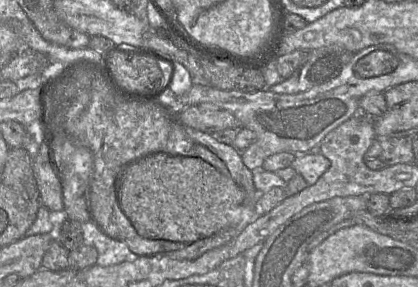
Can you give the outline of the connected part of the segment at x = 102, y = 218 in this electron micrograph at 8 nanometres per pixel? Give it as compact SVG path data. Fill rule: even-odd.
M76 68L58 83L46 97L46 111L53 115L57 128L64 129L76 137L83 146L93 154L94 167L90 181L89 208L91 220L109 237L127 244L137 256L152 256L166 254L176 260L195 260L212 249L188 248L184 242L173 242L161 239L142 237L134 228L129 218L120 207L117 196L117 180L123 168L128 164L154 153L201 158L225 176L230 173L225 163L207 147L191 139L185 132L184 126L173 121L167 113L153 102L125 101L117 96L97 73L86 68Z

